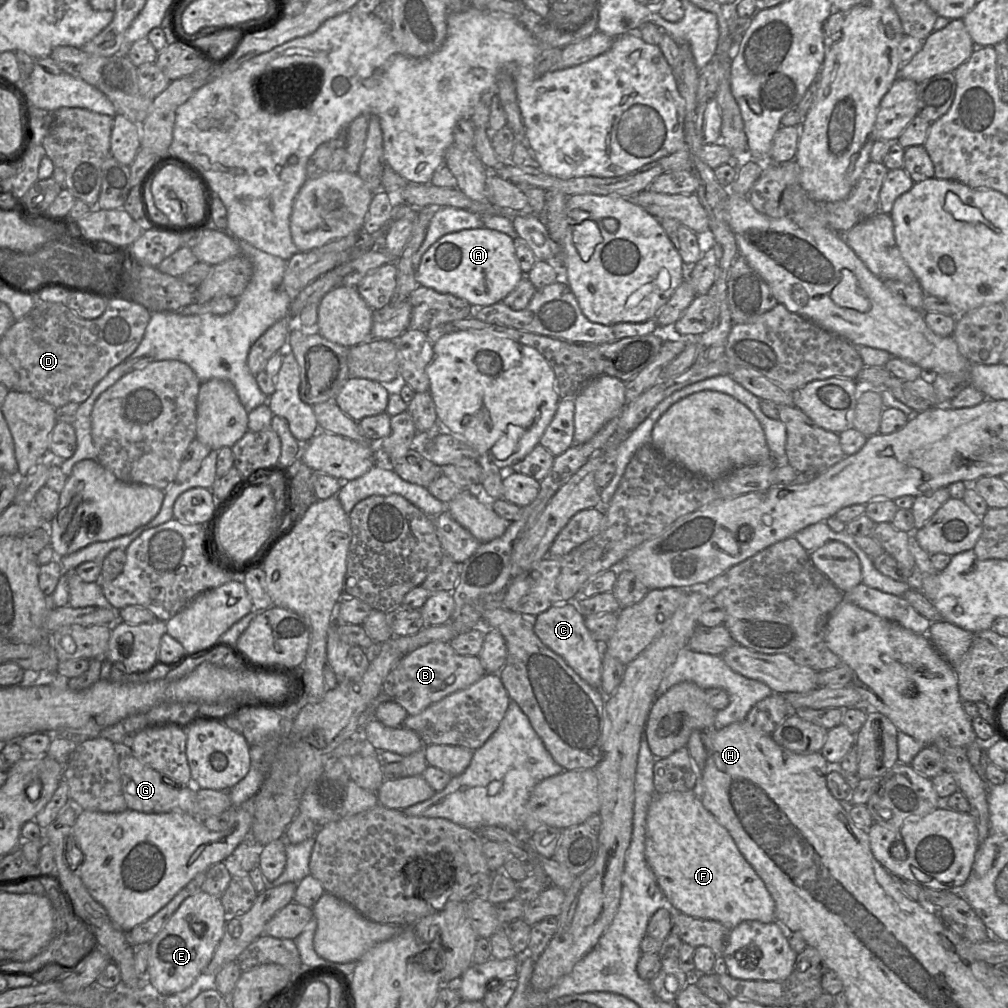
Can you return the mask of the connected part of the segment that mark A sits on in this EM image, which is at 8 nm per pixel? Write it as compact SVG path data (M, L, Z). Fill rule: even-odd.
M485 226L443 236L425 252L416 272L420 286L454 295L474 308L501 303L524 276L516 256L516 242L507 234Z

